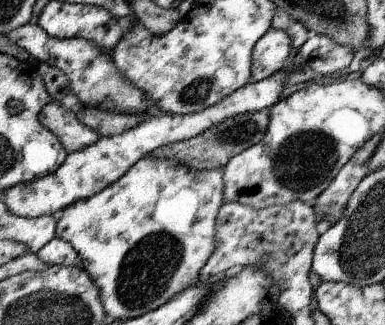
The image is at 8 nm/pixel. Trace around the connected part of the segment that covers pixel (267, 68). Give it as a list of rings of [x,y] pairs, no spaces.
[[[272,26],[271,30],[255,45],[253,52],[252,83],[263,81],[284,69],[291,56],[290,36]]]

